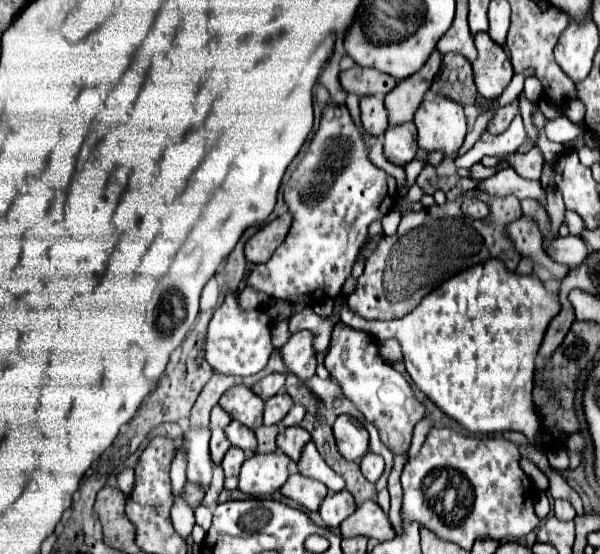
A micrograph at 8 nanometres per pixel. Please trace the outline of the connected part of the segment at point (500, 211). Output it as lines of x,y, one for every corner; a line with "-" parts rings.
487,192
479,194
479,198
493,208
489,220
469,220
461,212
461,202
449,200
443,206
433,204
421,212
405,214
397,234
385,236
367,258
365,272
357,280
357,292
349,296
351,310
367,320
403,318
433,288
473,264
499,258
509,270
515,270
521,256
509,240
507,226
521,217
520,201
514,195
495,196

